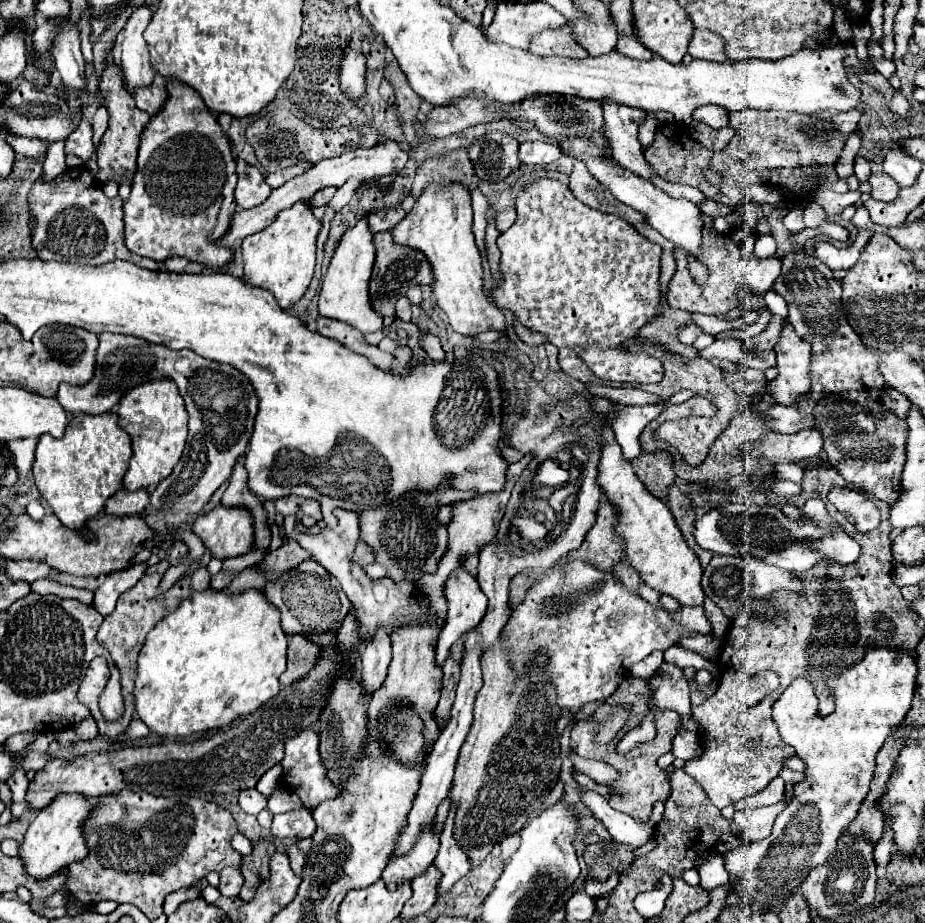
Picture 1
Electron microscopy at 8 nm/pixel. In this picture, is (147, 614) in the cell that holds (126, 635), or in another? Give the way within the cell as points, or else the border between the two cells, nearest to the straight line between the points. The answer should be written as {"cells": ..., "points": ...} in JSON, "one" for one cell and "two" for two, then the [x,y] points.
{"cells":"one","points":[[147,617]]}

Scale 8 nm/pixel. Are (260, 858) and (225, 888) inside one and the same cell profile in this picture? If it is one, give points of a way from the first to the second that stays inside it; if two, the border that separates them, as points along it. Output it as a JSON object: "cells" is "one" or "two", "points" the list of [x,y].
{"cells":"two","points":[[240,866],[242,867],[242,874],[244,875],[245,880],[244,887],[242,888],[240,895]]}

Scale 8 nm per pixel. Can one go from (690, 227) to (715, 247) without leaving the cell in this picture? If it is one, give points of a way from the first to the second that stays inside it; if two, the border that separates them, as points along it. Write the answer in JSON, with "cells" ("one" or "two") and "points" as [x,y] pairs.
{"cells":"two","points":[[702,285],[706,285],[709,280],[709,268],[704,266],[697,257],[702,247],[703,229],[705,227]]}

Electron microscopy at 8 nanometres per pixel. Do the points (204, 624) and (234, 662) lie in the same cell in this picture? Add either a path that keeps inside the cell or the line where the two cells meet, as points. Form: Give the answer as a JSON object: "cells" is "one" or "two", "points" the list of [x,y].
{"cells":"one","points":[[218,651]]}

